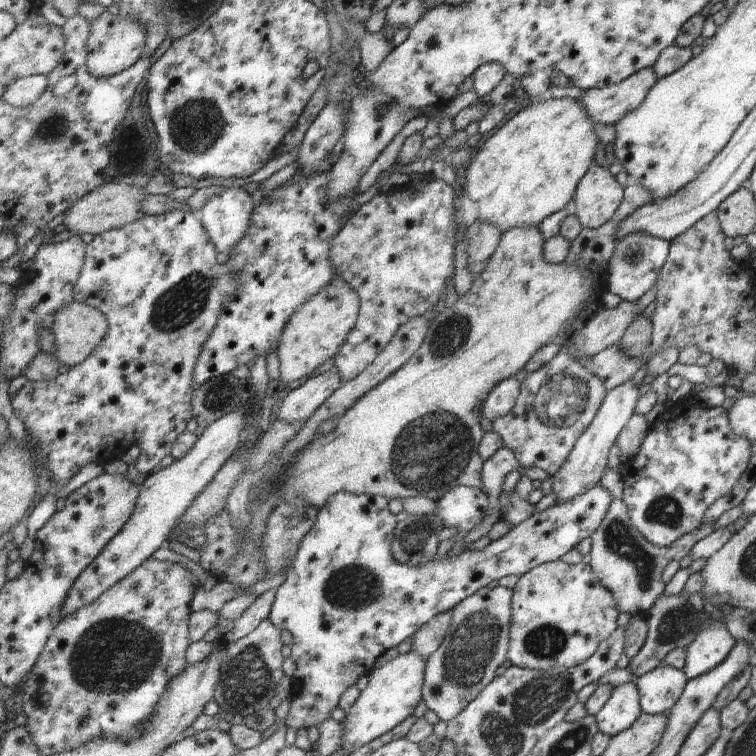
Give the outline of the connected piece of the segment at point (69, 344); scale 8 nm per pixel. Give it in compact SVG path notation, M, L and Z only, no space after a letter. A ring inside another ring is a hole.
M75 301L55 314L53 331L57 344L54 355L59 364L72 367L83 364L95 352L95 348L105 340L109 332L109 324L107 316L98 308L84 302Z

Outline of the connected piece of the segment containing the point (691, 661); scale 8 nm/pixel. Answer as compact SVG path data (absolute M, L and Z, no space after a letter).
M707 622L707 626L701 626L689 646L684 648L683 674L692 679L713 670L727 658L734 644L735 640L721 622Z

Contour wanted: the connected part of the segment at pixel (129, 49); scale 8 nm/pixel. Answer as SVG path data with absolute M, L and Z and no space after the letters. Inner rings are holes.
M105 10L91 21L91 36L87 40L88 69L93 76L109 78L131 68L143 56L147 42L147 28L133 18L121 18Z

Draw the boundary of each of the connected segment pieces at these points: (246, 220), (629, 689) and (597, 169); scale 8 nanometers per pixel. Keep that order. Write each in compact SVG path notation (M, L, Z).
M242 186L226 188L199 211L218 254L224 259L231 256L235 246L247 236L254 208L251 193Z
M632 680L614 686L609 698L594 714L596 727L599 733L609 737L627 730L641 713L638 703L637 688Z
M591 164L577 183L570 209L582 228L596 229L613 216L622 196L615 176L607 168Z

